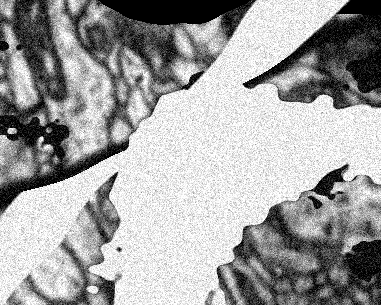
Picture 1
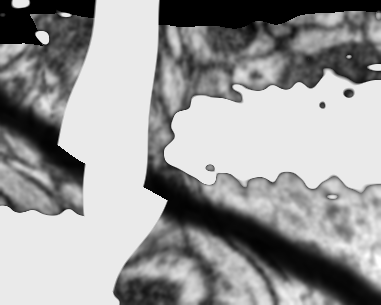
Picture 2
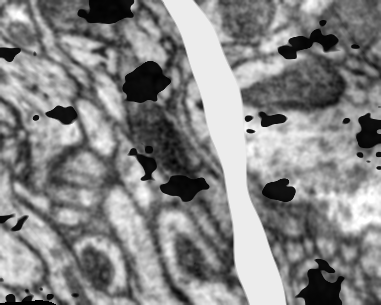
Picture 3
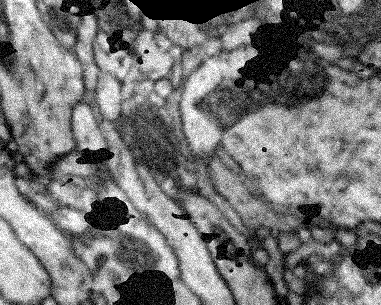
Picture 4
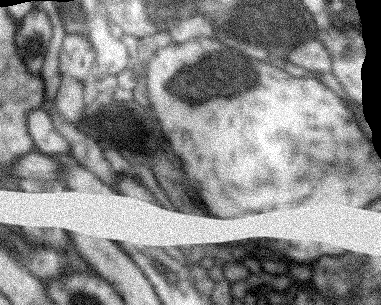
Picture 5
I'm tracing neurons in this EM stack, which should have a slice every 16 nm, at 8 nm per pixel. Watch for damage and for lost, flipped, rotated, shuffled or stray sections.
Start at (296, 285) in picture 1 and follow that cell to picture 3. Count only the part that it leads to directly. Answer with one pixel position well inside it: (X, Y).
(293, 252)

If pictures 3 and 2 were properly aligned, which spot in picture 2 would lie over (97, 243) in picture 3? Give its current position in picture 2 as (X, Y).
(153, 267)

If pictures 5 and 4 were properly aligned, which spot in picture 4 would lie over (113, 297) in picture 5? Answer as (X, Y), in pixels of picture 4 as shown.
(164, 248)

